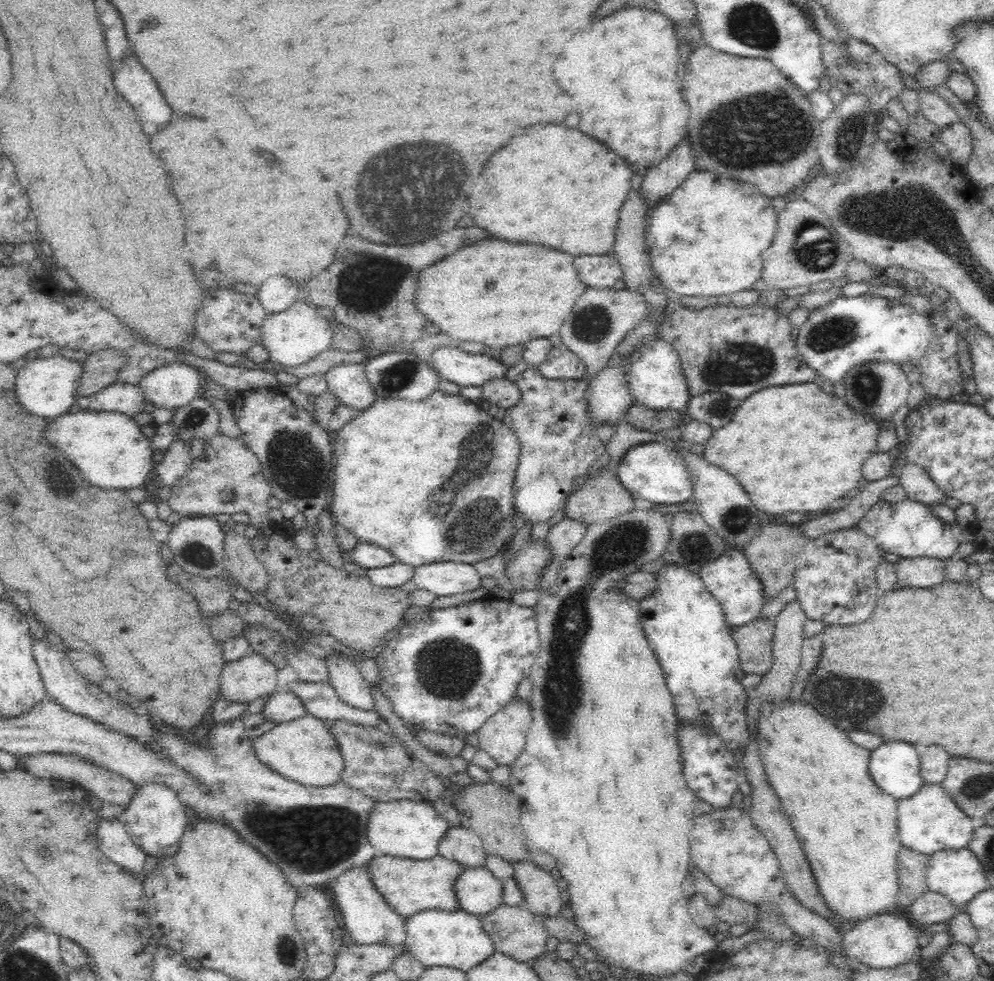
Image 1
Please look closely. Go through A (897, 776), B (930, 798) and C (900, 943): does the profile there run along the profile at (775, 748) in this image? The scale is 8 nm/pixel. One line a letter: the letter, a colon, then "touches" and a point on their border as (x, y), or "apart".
A: touches (875, 783)
B: touches (897, 824)
C: touches (870, 916)

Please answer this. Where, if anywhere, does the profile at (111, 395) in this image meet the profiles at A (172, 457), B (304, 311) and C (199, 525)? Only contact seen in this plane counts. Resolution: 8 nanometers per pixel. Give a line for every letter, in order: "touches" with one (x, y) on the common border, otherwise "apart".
A: apart
B: apart
C: apart

